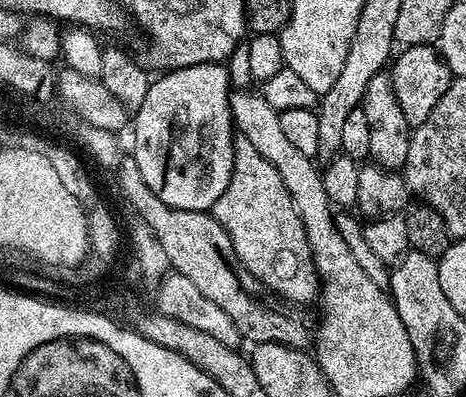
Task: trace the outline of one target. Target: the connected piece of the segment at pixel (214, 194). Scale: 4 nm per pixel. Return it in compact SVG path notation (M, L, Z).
M223 63L195 64L189 68L173 68L160 75L164 76L152 80L142 106L135 109L134 123L130 128L131 159L136 161L146 186L150 186L150 190L154 190L166 206L174 210L208 212L218 198L222 198L222 190L226 190L232 173L234 125L228 105L230 85L227 67Z

